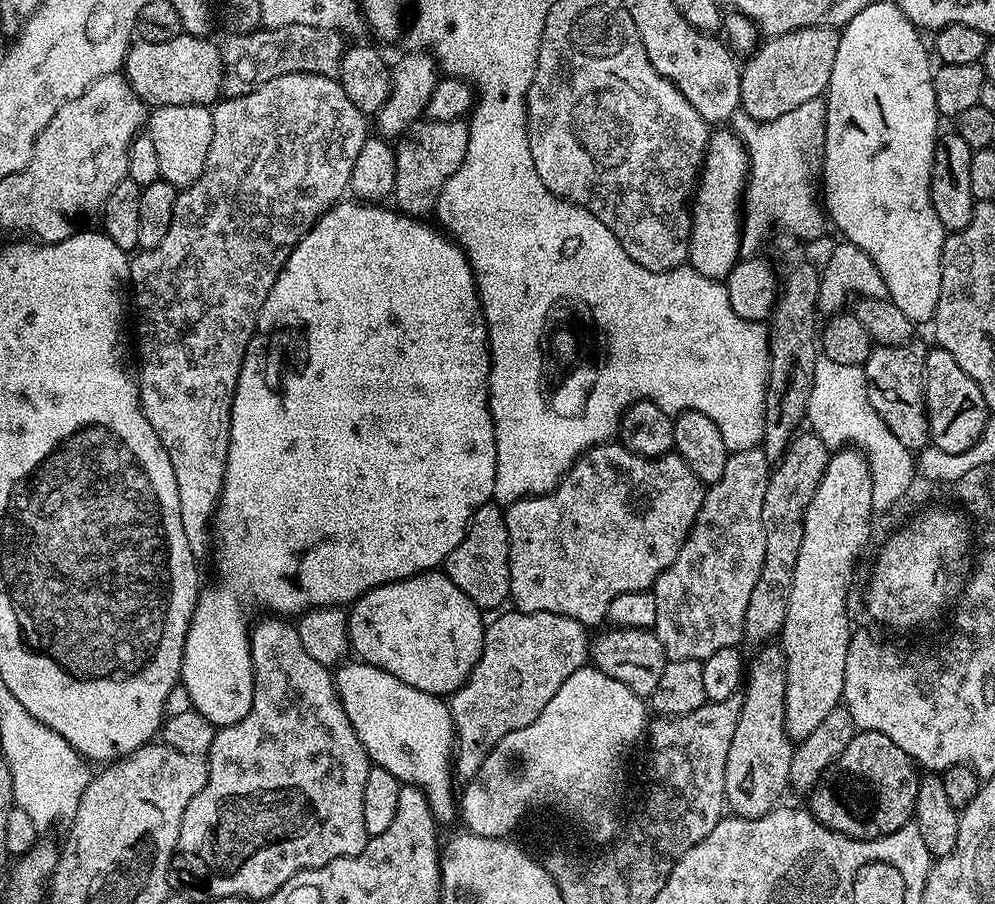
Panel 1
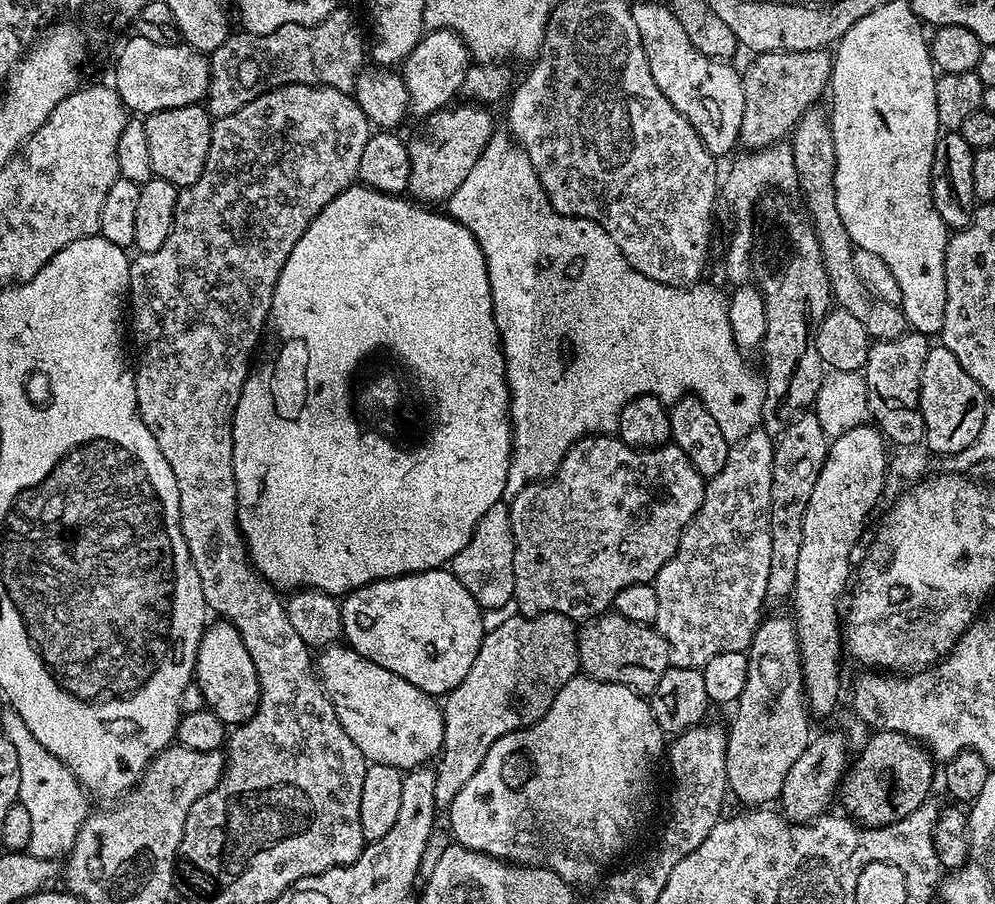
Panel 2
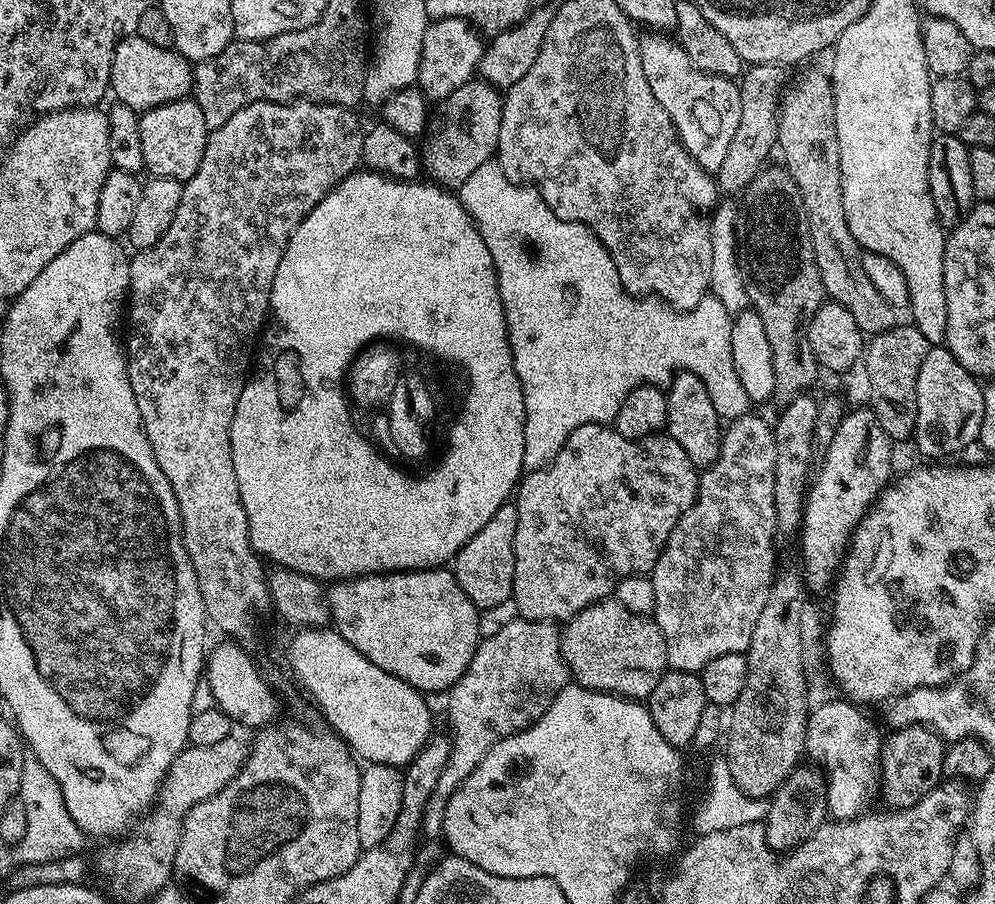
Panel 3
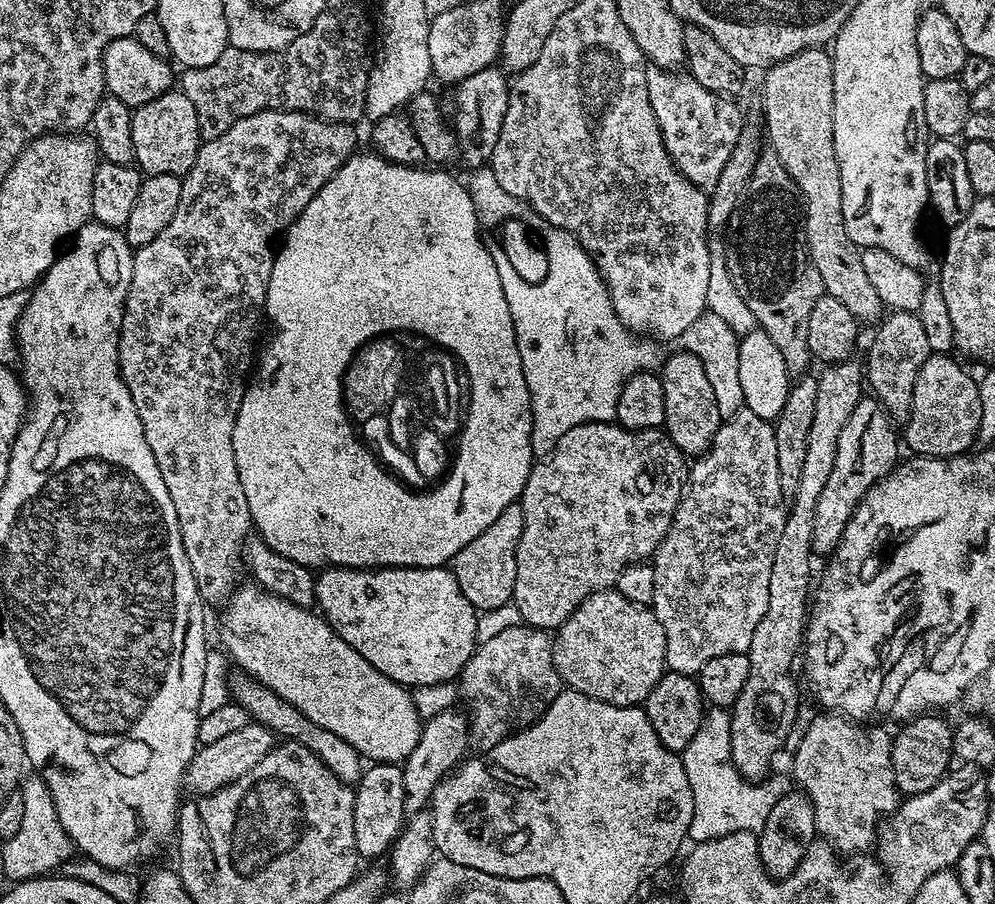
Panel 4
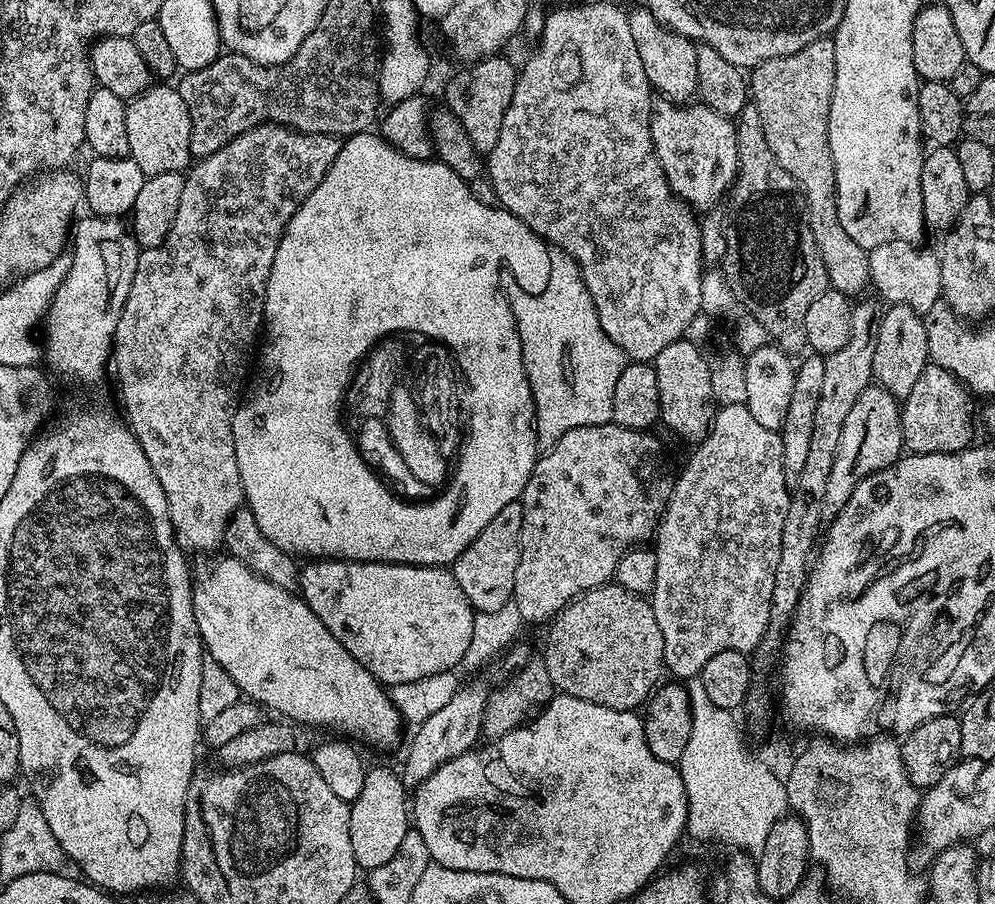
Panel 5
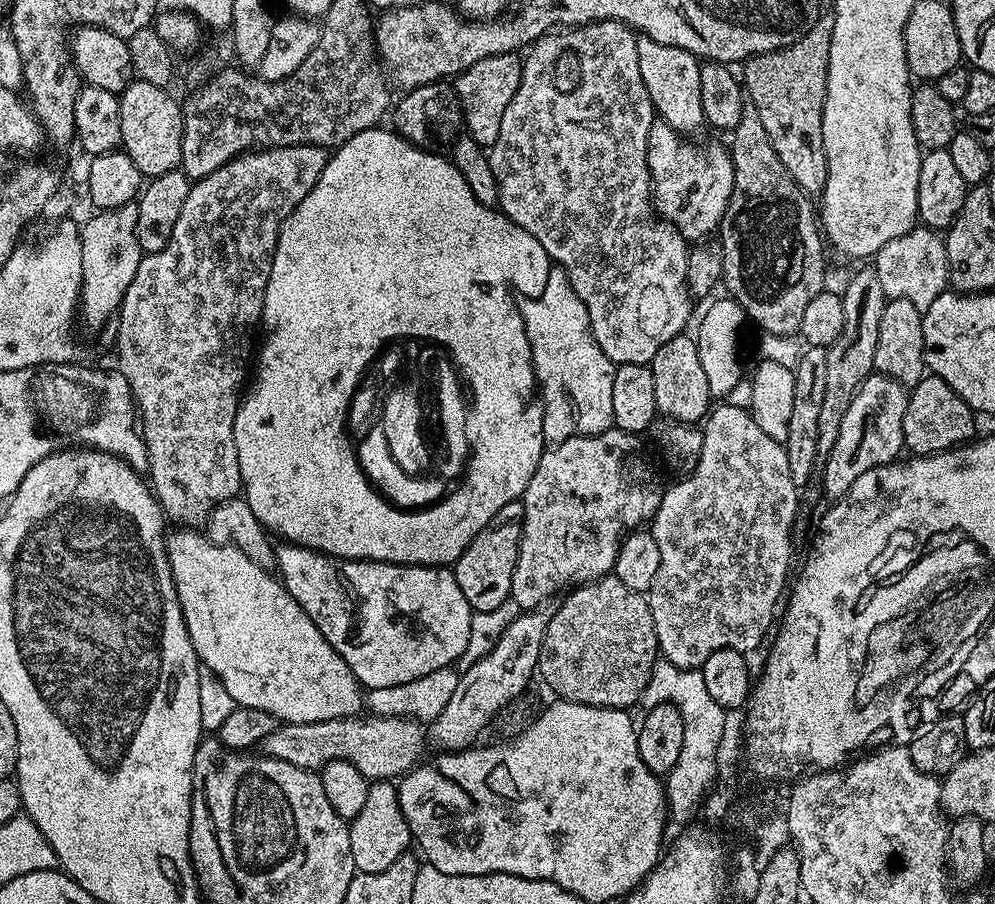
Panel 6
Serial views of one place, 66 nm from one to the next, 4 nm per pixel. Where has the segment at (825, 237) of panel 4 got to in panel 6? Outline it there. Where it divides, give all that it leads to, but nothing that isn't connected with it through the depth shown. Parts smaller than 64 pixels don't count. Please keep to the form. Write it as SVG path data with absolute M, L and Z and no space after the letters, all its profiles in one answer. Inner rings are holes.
M827 19L817 20L816 25L798 42L777 52L753 56L743 65L742 84L747 99L758 106L758 118L770 134L770 146L782 158L782 166L805 190L823 190L826 186L828 163L822 142L822 114L828 85L828 63L832 26Z

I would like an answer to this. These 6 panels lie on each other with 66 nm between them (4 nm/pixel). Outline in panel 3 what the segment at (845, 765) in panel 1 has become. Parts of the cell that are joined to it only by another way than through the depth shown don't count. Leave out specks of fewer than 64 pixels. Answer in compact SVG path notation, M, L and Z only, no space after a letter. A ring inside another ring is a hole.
M906 724L895 729L892 737L883 741L880 750L880 774L882 781L882 796L889 809L899 810L909 808L926 794L941 787L944 775L944 754L946 741L924 724Z

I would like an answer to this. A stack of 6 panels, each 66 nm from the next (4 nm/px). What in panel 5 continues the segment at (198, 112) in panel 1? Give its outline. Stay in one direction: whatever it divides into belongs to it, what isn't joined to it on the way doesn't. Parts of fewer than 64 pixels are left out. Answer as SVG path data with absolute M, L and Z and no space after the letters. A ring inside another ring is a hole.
M164 82L153 83L141 96L127 101L127 106L126 135L130 141L130 156L138 162L145 177L184 172L194 157L190 150L190 110L179 87Z

